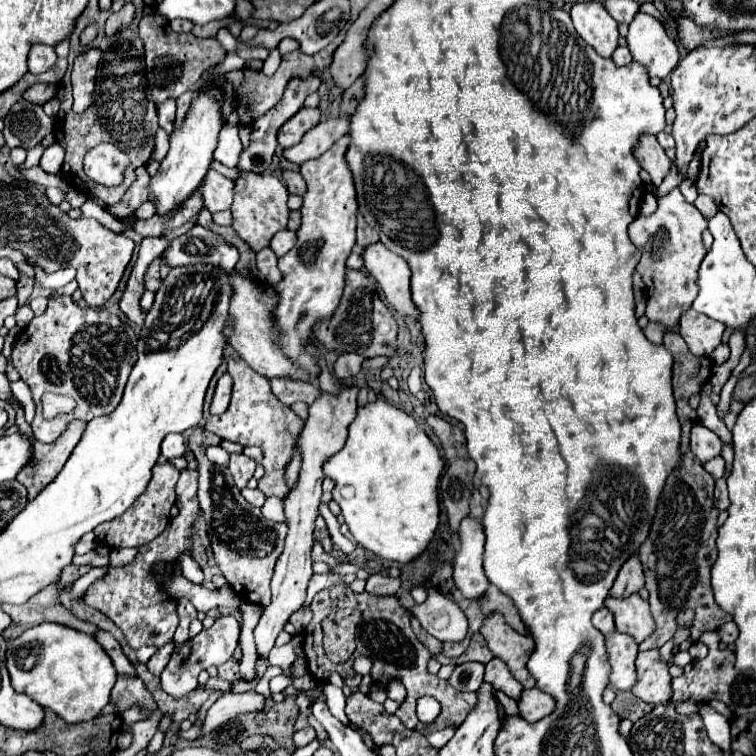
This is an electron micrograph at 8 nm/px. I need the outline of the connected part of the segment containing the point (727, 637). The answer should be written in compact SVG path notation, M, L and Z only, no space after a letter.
M733 621L731 623L725 623L725 625L721 625L721 629L717 629L717 633L719 633L719 639L729 645L737 637L737 625Z

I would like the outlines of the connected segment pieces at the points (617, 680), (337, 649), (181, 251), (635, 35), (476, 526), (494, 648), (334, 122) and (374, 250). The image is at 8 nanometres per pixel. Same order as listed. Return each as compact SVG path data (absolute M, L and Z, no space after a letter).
M613 631L607 637L607 653L611 663L611 675L609 675L611 685L615 689L631 689L637 681L635 677L637 643L633 641L633 637Z
M343 609L333 615L327 623L323 623L323 647L327 657L333 663L345 663L351 659L355 651L353 635L355 635L355 625L361 621L359 611Z
M195 225L185 235L175 237L165 251L165 261L177 265L213 265L231 271L239 261L239 249L207 227Z
M637 13L629 25L627 45L633 61L645 65L649 77L665 79L679 61L677 43L671 41L663 23L647 13Z
M465 515L455 535L459 541L459 549L453 557L453 581L457 589L461 589L463 597L467 599L481 597L489 585L481 565L485 545L481 519Z
M493 613L485 619L485 625L479 629L491 649L491 653L499 659L503 659L513 677L525 687L531 689L535 687L535 679L529 675L525 663L533 651L533 639L527 635L517 633L515 629L511 629L505 619L501 617L501 613Z
M341 115L335 119L325 119L317 127L305 133L303 141L293 145L291 149L285 149L285 157L297 165L301 165L307 159L315 159L323 155L337 139L341 139L349 131L349 117Z
M381 241L365 247L363 259L367 273L371 273L381 285L387 303L393 305L393 309L403 319L413 317L415 321L419 321L419 309L411 299L411 289L409 289L411 271L407 261L391 253Z

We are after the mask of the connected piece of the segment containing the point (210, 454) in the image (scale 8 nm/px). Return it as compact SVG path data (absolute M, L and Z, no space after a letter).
M217 445L217 447L209 447L205 453L207 453L207 459L211 459L211 461L215 461L215 463L223 465L223 467L227 467L227 461L229 461L229 453L227 453L225 449L221 449L219 445Z

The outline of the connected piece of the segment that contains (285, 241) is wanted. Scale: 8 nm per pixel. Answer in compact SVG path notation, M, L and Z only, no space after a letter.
M283 229L279 233L273 235L273 241L269 243L269 247L275 251L275 255L285 255L291 247L295 245L295 231L289 231L289 229Z

